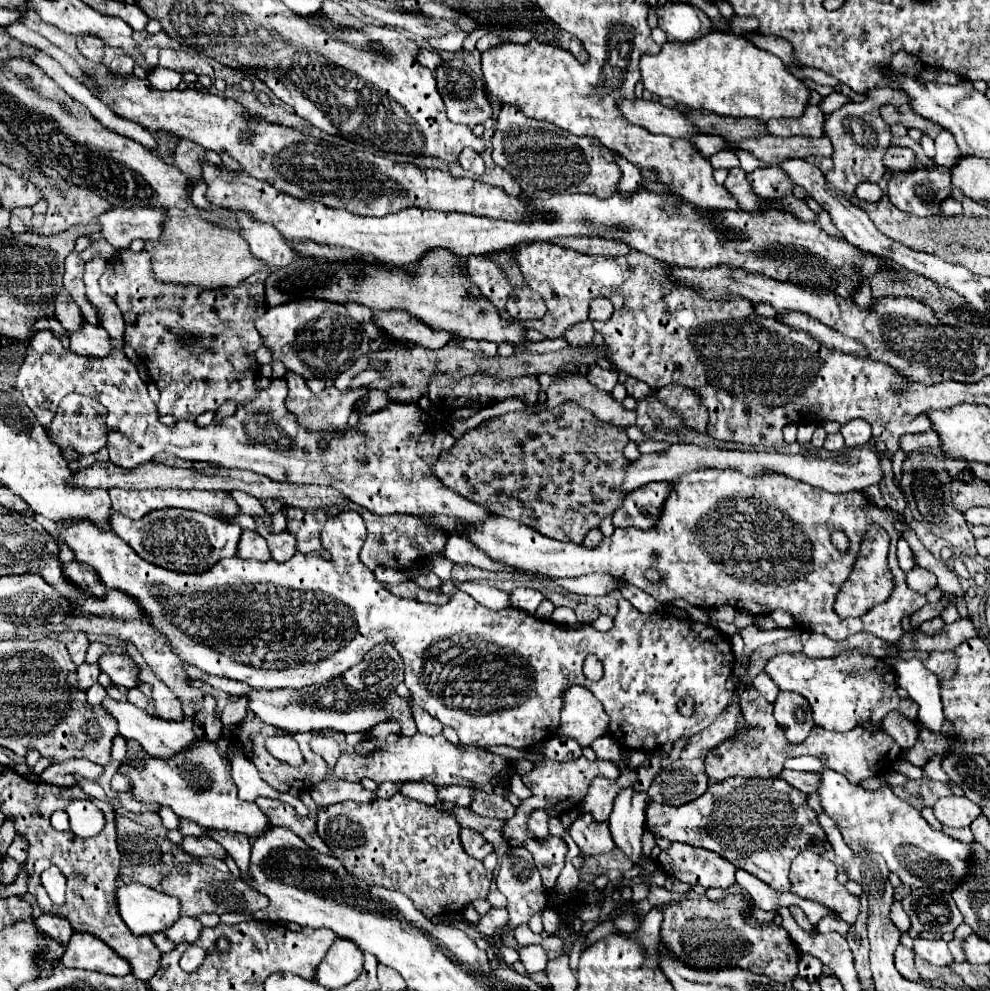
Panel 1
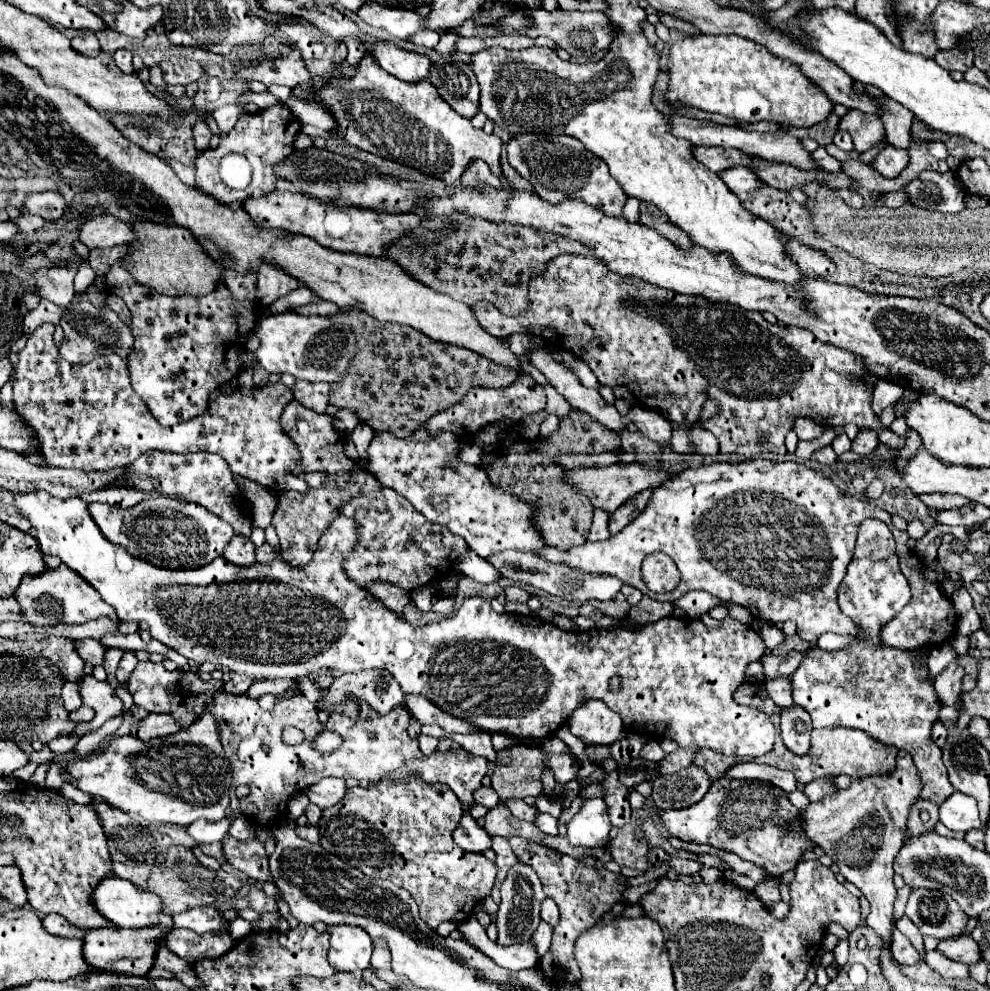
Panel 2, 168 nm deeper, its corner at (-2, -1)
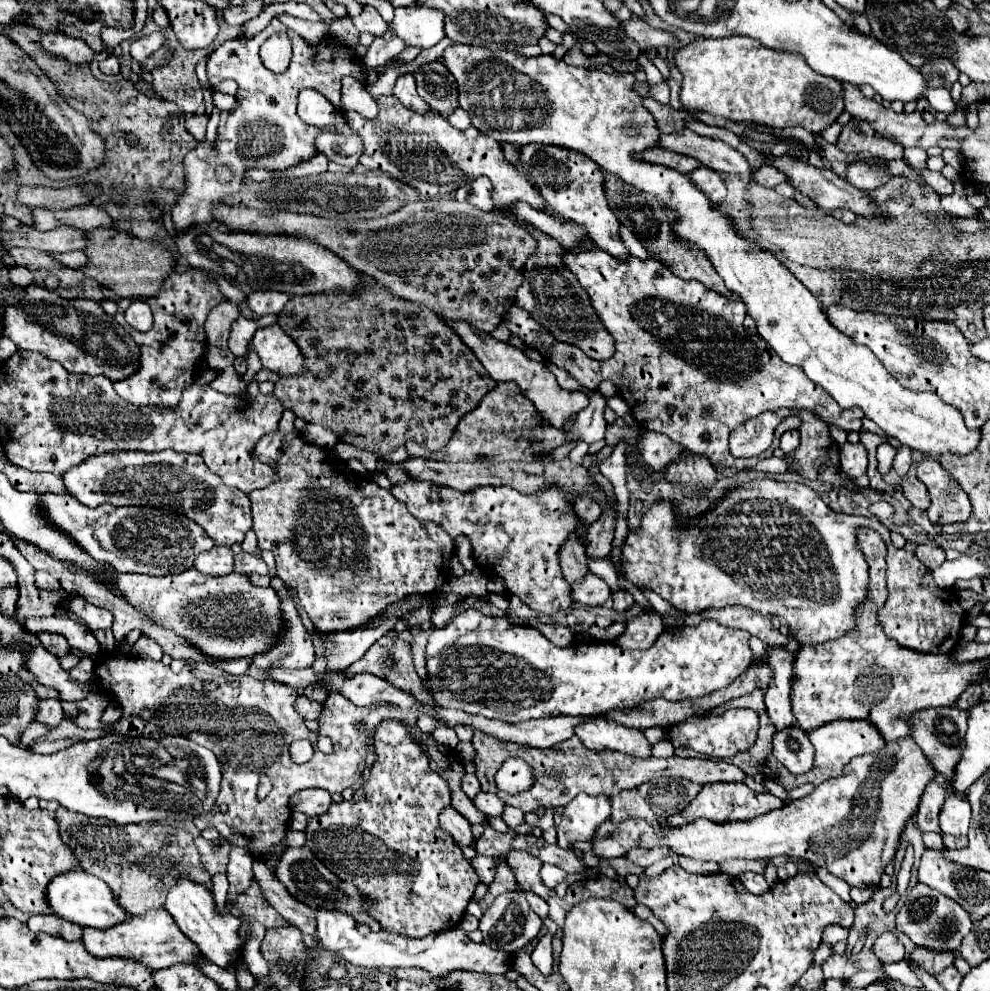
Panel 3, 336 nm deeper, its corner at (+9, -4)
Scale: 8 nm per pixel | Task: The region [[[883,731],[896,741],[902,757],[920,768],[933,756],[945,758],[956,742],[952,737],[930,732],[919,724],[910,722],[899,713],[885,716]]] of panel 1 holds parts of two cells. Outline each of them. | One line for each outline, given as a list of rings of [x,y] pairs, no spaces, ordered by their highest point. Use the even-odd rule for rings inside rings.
[[[889,713],[885,716],[883,731],[896,741],[900,751],[909,750],[916,745],[919,738],[920,725],[910,722],[899,713]]]
[[[920,727],[916,745],[909,750],[902,750],[901,756],[909,763],[923,768],[933,756],[945,758],[955,742],[952,737],[947,738],[940,733],[936,734]]]

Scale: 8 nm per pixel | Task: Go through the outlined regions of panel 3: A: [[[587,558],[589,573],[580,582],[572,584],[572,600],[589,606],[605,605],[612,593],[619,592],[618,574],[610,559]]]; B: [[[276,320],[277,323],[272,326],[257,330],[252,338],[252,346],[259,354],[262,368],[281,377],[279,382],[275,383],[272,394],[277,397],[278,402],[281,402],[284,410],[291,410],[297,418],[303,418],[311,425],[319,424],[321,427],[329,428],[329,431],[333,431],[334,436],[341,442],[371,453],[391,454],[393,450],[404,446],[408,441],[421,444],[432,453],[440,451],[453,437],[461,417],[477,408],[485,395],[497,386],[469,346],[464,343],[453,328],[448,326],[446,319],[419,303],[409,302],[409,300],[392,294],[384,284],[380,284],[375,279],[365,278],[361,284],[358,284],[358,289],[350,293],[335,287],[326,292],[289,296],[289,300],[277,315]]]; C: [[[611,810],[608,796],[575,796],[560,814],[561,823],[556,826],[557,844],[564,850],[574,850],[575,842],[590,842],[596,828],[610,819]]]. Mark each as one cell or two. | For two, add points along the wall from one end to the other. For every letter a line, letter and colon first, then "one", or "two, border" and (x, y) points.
A: two, border (589, 571), (597, 574), (612, 592)
B: two, border (275, 323), (293, 340), (303, 361), (303, 367), (298, 375), (281, 377)
C: one

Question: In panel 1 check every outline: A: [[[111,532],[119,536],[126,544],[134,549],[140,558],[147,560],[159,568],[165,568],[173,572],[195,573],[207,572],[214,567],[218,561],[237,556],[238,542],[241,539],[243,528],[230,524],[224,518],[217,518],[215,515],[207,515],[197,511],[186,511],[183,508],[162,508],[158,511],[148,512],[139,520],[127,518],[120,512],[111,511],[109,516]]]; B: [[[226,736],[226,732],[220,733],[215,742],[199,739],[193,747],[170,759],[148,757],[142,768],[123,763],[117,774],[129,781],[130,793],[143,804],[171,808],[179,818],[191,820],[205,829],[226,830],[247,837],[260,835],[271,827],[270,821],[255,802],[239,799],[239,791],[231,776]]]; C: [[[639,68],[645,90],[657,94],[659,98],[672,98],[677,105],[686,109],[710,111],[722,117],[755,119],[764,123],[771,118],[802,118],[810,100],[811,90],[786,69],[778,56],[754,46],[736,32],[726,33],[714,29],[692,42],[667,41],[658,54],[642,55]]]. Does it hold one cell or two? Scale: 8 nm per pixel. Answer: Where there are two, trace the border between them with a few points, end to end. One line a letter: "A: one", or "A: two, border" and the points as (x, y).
A: one
B: one
C: one

